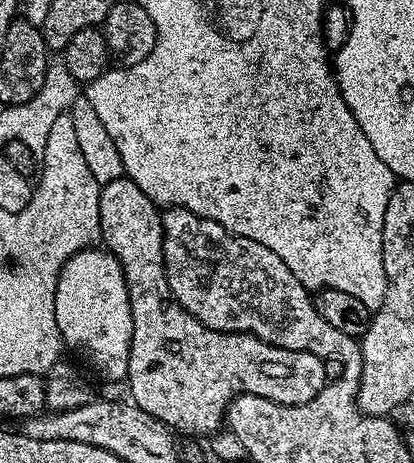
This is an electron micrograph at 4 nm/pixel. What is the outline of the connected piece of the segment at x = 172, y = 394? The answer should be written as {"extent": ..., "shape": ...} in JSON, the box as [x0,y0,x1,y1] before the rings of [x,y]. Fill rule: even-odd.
{"extent":[99,175,328,436],"shape":[[[127,175],[102,185],[99,190],[99,234],[106,251],[119,259],[129,290],[133,314],[133,338],[129,350],[129,370],[126,387],[131,387],[130,399],[145,414],[153,414],[176,433],[187,436],[207,436],[220,431],[227,407],[236,394],[248,392],[269,398],[274,404],[304,404],[314,398],[328,383],[323,361],[313,354],[281,350],[266,344],[247,332],[218,332],[205,326],[175,300],[169,290],[163,261],[163,212],[160,205],[146,196]]]}

